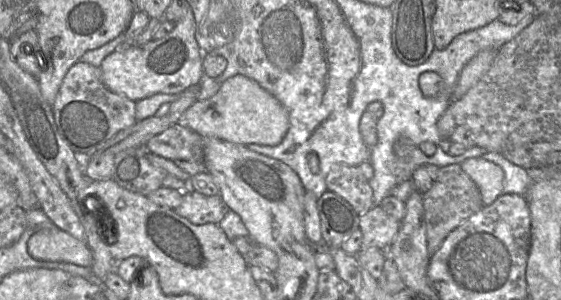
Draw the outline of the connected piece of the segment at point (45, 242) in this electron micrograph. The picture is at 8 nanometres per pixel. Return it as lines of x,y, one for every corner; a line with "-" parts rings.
57,228
42,229
28,241
31,256
53,262
68,262
90,267
93,254
85,240
75,238
70,233

